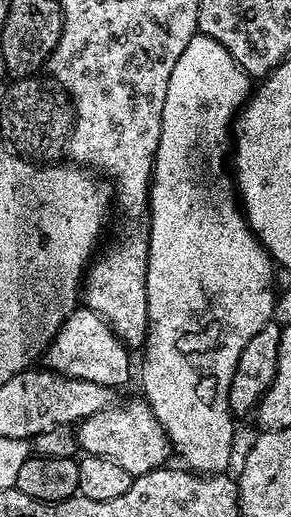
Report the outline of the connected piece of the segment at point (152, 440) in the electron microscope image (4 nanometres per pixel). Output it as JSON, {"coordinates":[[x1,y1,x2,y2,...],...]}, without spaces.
{"coordinates":[[143,399,132,401,129,405,113,403,102,411,91,413,87,419,79,422,75,434,77,446,87,456,110,459,110,463,118,463,118,467,122,467,122,471,126,471,133,479,150,472,151,469,161,468,167,462,164,460,168,453,170,457,166,431]]}

